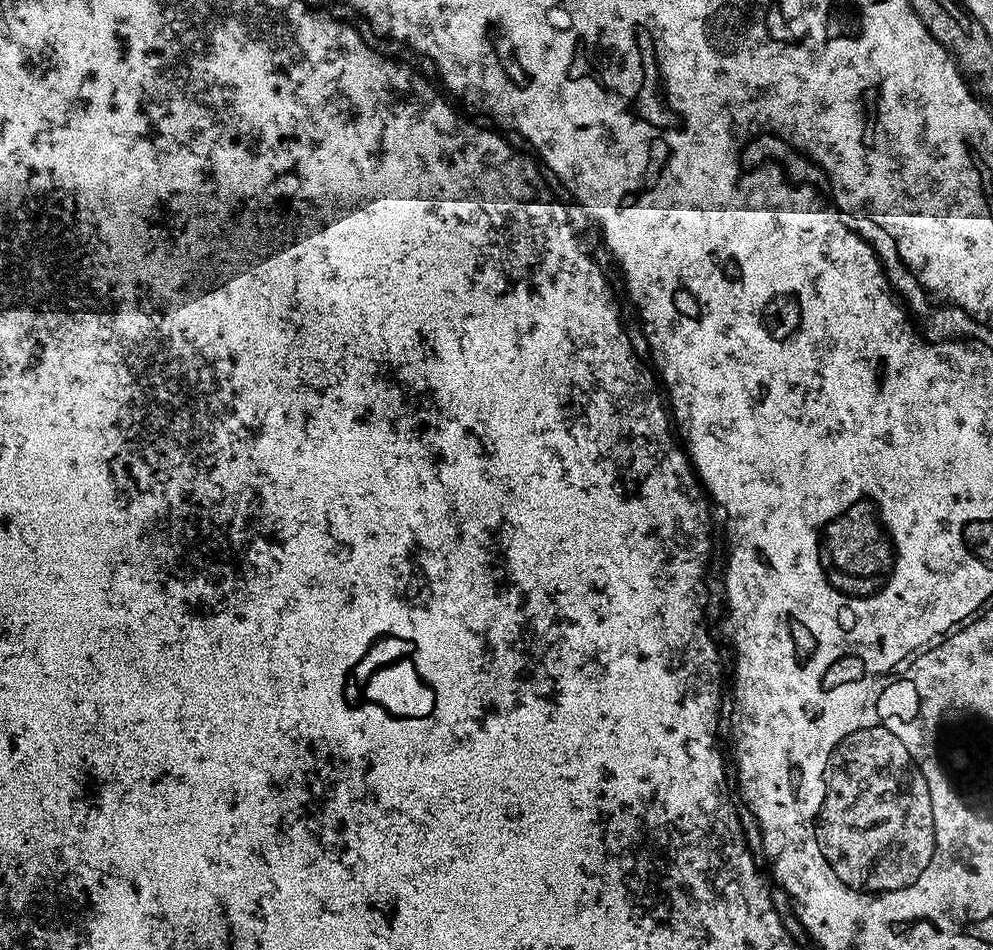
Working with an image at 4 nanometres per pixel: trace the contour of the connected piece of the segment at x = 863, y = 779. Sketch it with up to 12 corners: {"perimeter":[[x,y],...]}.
{"perimeter":[[884,724],[824,760],[812,840],[884,900],[940,852],[924,764]]}

